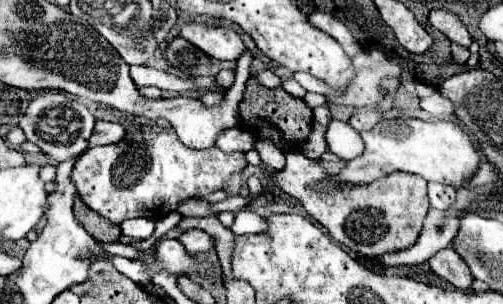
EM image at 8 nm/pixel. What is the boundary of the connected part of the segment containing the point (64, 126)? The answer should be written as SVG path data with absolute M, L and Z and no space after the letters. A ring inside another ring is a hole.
M48 92L30 102L18 126L24 130L26 138L38 144L42 152L48 154L54 162L64 162L88 148L88 138L92 134L94 122L96 118L90 114L90 110L82 102L70 98L64 92Z

